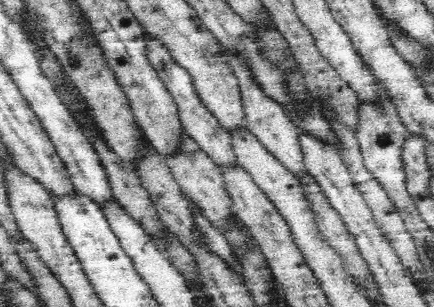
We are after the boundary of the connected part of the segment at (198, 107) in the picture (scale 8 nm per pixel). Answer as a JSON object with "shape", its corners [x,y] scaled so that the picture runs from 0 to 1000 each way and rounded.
{"shape":[[[323,72],[323,88],[327,88],[327,127],[332,127],[332,166],[336,166],[336,192],[346,205],[346,218],[359,231],[364,257],[378,270],[382,296],[396,313],[396,329],[406,336],[406,362],[410,388],[415,391],[422,430],[435,436],[442,450],[456,459],[456,469],[479,498],[479,508],[488,511],[493,528],[502,537],[512,528],[541,524],[539,492],[530,479],[530,440],[521,430],[521,420],[507,407],[507,394],[493,368],[484,365],[484,355],[472,342],[472,332],[456,313],[454,283],[447,274],[445,241],[438,241],[422,215],[415,215],[406,192],[396,182],[392,160],[371,134],[369,124],[355,117],[334,85],[325,85],[329,72]]]}

